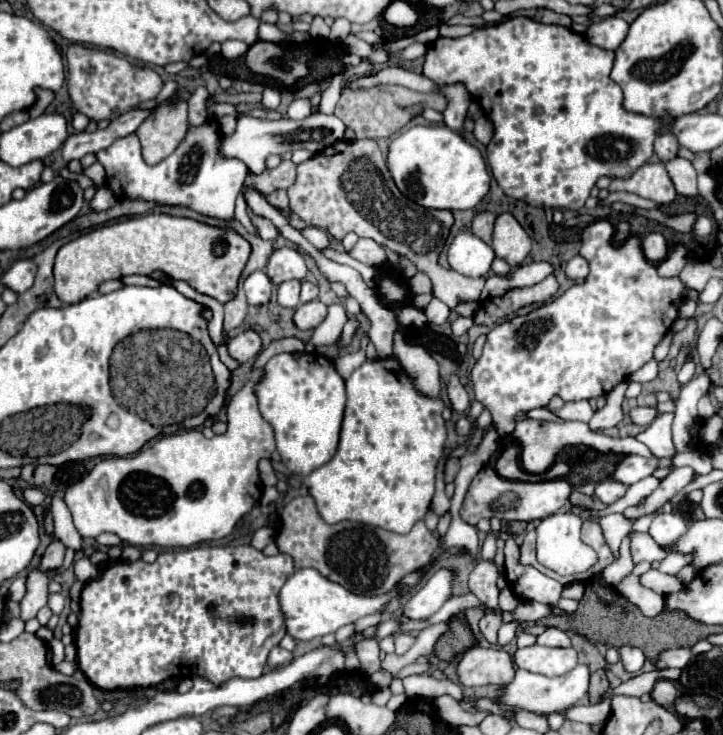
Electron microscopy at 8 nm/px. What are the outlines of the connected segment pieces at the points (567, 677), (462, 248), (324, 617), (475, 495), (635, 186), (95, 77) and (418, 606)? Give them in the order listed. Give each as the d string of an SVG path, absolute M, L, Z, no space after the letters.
M578 664L574 670L570 670L564 676L548 678L542 674L534 674L528 670L516 670L516 678L512 684L506 686L506 690L498 696L502 702L500 706L504 710L528 710L536 714L554 714L568 710L580 702L580 698L588 692L588 682L590 682L590 668L588 664Z
M468 226L460 228L448 248L448 264L452 270L464 276L486 276L490 272L490 264L494 260L494 250L474 236Z
M314 568L296 570L294 576L288 578L284 588L280 590L280 606L286 616L286 628L294 640L312 640L312 638L322 638L324 634L334 634L338 628L352 624L358 618L374 614L378 610L396 614L400 610L400 604L402 598L396 590L390 590L382 596L358 596L342 588L340 584L326 580Z
M490 466L480 470L476 478L472 480L468 494L464 498L460 516L476 526L480 518L500 518L500 520L542 520L554 512L558 512L562 506L568 504L568 496L572 492L572 486L566 480L548 480L548 482L516 482L506 480Z
M662 162L644 164L630 178L614 178L608 190L610 192L616 192L616 190L634 192L656 204L670 204L676 198L674 184Z
M70 44L64 58L68 58L68 94L78 112L90 120L114 120L122 112L132 110L140 102L152 100L162 90L162 80L152 68L130 64L126 58L100 48L86 48L82 44Z
M438 568L404 604L404 614L412 620L424 620L436 614L452 596L452 582L456 574L450 568Z

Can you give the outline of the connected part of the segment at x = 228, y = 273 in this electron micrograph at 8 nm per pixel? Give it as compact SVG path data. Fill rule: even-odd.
M146 214L146 216L138 216L138 218L128 218L124 222L98 226L82 236L66 242L56 254L54 292L62 302L76 304L76 302L84 300L86 296L94 294L98 290L98 284L102 284L104 280L118 280L120 276L128 276L128 274L148 276L154 270L162 270L176 280L188 282L200 294L212 296L218 302L226 304L228 300L232 300L236 296L236 286L238 286L240 274L248 262L250 252L252 252L252 248L250 248L248 240L242 238L232 228L216 228L216 226L208 226L204 222L196 222L192 218L178 218L178 216L170 216L170 214Z

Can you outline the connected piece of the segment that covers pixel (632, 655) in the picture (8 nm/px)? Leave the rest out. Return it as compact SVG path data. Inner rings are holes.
M622 646L620 648L620 660L624 664L624 670L630 674L638 674L640 668L644 666L644 652L640 648L632 648L632 646Z

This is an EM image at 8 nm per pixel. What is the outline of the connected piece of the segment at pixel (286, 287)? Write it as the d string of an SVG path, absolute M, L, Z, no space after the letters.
M288 280L278 286L278 304L282 308L298 308L300 300L300 282L298 280Z

